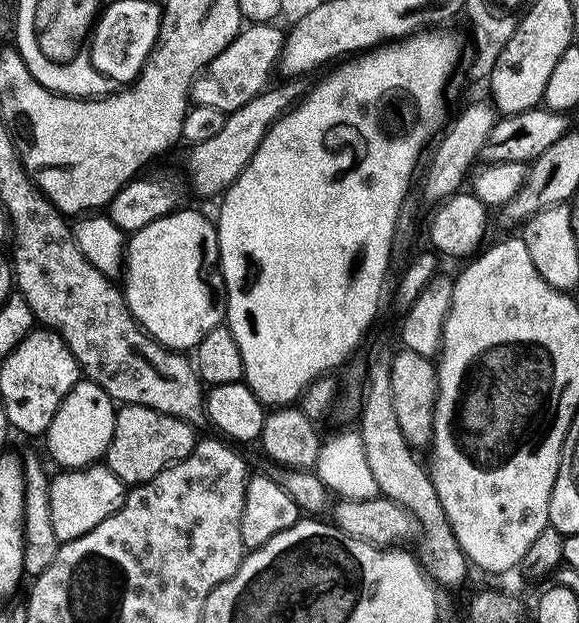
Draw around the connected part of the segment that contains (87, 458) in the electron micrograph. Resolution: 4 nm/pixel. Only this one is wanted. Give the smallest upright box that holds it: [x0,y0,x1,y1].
[45,380,116,470]

